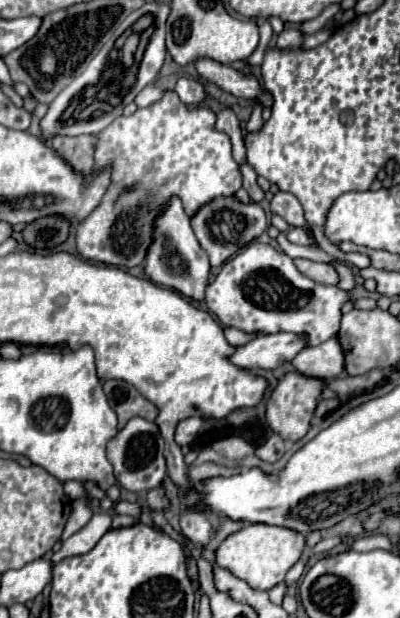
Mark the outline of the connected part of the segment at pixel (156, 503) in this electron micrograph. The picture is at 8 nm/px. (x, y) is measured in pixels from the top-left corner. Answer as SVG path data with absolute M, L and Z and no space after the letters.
M157 487L157 489L153 489L153 491L147 493L147 505L149 505L151 509L165 511L165 507L169 505L169 501L165 499L165 491L163 491L163 487Z

